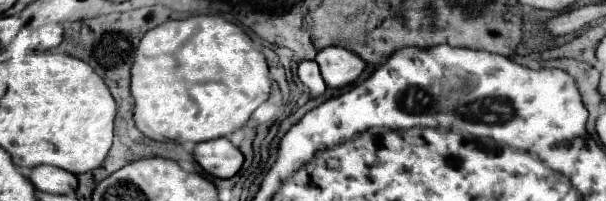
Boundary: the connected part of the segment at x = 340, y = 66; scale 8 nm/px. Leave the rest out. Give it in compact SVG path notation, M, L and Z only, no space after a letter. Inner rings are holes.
M324 47L316 55L316 63L320 65L326 85L334 89L354 83L366 67L364 59L344 47Z

